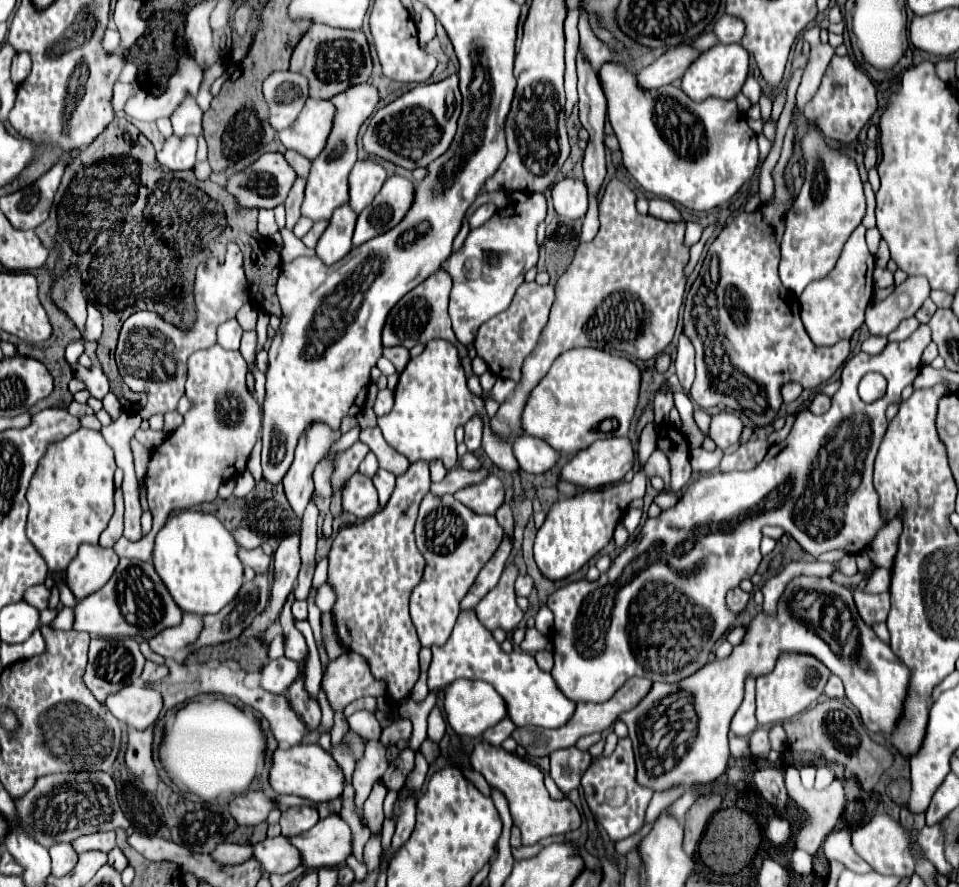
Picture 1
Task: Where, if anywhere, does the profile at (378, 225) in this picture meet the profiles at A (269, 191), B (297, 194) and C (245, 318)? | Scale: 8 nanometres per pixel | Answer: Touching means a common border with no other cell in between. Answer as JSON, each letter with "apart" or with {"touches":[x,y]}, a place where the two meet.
{"A":"apart","B":"apart","C":"apart"}

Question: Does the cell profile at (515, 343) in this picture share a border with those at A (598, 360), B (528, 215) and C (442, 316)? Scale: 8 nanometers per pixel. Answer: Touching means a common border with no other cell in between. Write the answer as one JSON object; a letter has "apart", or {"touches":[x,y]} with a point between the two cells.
{"A":"apart","B":{"touches":[497,313]},"C":"apart"}

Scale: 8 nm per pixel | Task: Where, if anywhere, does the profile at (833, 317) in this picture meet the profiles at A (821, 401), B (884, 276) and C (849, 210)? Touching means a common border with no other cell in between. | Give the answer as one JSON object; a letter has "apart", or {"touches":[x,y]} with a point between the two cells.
{"A":"apart","B":{"touches":[872,277]},"C":{"touches":[836,262]}}

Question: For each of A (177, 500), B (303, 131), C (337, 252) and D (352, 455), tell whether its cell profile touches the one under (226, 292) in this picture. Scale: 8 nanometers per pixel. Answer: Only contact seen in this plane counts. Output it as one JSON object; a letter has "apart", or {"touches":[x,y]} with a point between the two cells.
{"A":{"touches":[186,365]},"B":"apart","C":"apart","D":"apart"}

